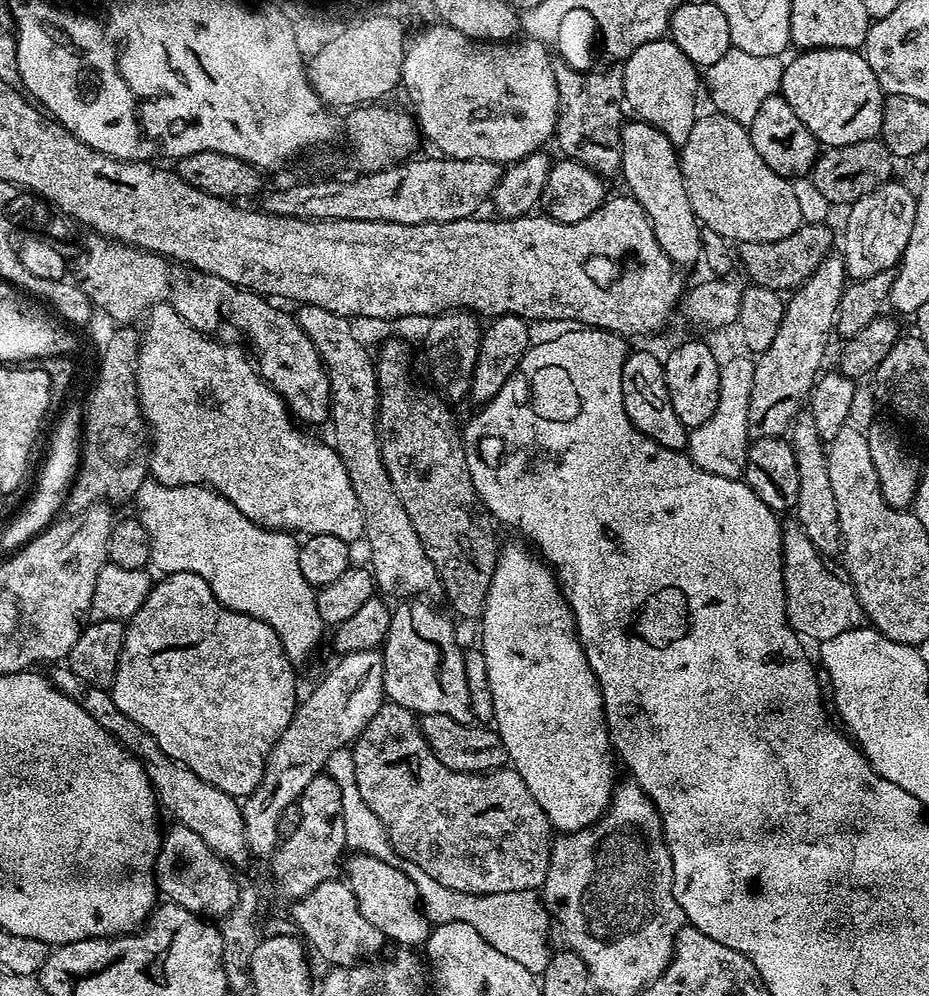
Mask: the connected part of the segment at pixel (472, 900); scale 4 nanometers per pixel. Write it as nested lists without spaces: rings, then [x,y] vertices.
[[[345,746],[334,750],[330,754],[326,765],[327,775],[334,778],[338,790],[342,790],[342,818],[346,822],[346,845],[353,853],[373,856],[406,874],[410,882],[420,895],[420,903],[424,915],[433,925],[446,922],[466,922],[474,926],[482,938],[496,950],[502,950],[506,958],[514,958],[514,962],[522,962],[526,970],[533,974],[539,974],[546,970],[550,947],[548,948],[548,924],[550,925],[550,913],[544,907],[543,899],[535,891],[531,892],[507,892],[506,894],[490,894],[489,896],[475,896],[458,890],[450,890],[450,886],[442,886],[442,882],[430,878],[422,866],[414,866],[406,858],[394,850],[394,846],[388,837],[388,831],[378,822],[378,814],[366,806],[362,793],[358,790],[358,778],[354,778],[354,758],[351,747]]]

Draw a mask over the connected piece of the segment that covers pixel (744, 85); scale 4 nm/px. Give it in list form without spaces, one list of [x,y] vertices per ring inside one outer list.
[[[732,47],[705,71],[704,86],[705,89],[707,86],[708,94],[717,107],[715,109],[721,115],[750,126],[762,102],[781,89],[785,65],[785,61],[779,56],[759,57]]]

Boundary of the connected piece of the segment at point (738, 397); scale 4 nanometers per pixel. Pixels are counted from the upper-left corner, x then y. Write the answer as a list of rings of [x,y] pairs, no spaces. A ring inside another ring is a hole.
[[[751,355],[732,356],[720,365],[720,381],[718,382],[718,407],[702,426],[691,429],[688,433],[687,454],[696,465],[710,474],[718,474],[722,478],[739,480],[745,475],[748,467],[748,411],[750,410],[750,390],[754,390],[754,370],[756,369],[755,359]]]

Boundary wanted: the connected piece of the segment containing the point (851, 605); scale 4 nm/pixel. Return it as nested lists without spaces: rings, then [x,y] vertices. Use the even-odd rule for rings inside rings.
[[[787,525],[783,529],[782,537],[784,609],[787,612],[788,624],[796,634],[821,644],[845,633],[846,630],[861,627],[864,615],[851,583],[843,577],[838,578],[826,568],[822,562],[823,557],[799,525]]]

